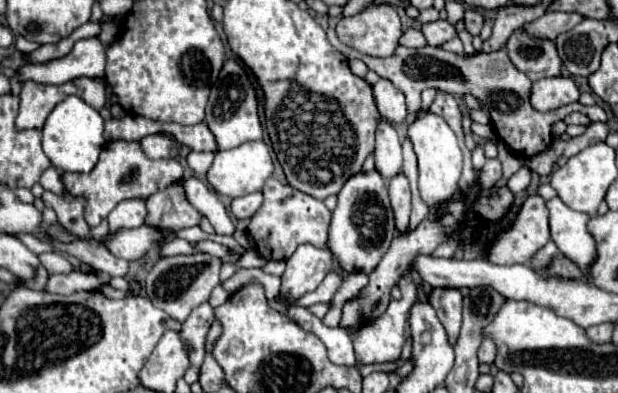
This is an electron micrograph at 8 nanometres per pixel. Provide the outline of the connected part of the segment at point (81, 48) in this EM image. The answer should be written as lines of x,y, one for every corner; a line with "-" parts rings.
99,37
81,39
75,43
69,55
61,59
53,59
45,65
41,63
25,63
19,69
21,81
37,81
49,85
61,85
73,81
77,77
105,79
107,65
107,47

